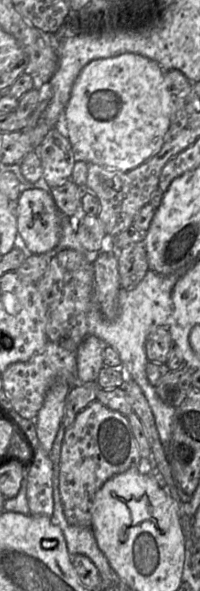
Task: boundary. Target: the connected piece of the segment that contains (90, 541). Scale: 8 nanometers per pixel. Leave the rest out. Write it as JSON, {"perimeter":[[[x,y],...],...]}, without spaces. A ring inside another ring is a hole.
{"perimeter":[[[61,424],[49,453],[53,465],[53,521],[62,530],[71,557],[76,554],[85,555],[96,565],[100,574],[111,574],[115,571],[98,547],[91,527],[71,525],[65,517],[59,492],[60,455],[64,433],[65,427]]]}

